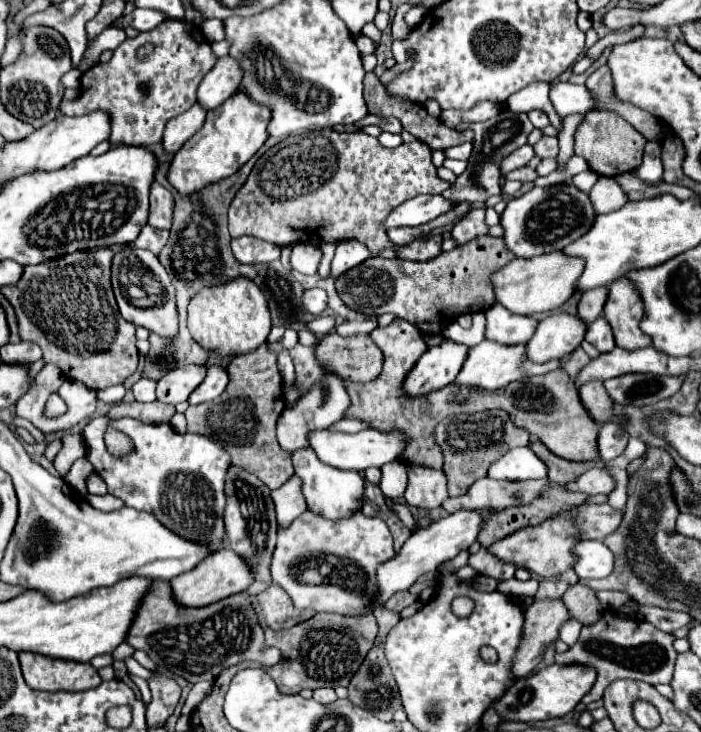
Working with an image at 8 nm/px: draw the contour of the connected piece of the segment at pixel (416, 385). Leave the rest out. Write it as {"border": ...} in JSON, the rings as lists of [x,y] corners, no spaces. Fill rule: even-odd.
{"border":[[[449,340],[449,344],[429,346],[405,376],[403,392],[407,396],[423,396],[451,384],[465,362],[467,346]]]}

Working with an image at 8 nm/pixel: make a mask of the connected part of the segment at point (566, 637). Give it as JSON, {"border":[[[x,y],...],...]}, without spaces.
{"border":[[[567,620],[565,626],[561,626],[561,640],[567,644],[567,646],[573,646],[577,640],[579,640],[579,632],[581,632],[581,622],[577,620]]]}

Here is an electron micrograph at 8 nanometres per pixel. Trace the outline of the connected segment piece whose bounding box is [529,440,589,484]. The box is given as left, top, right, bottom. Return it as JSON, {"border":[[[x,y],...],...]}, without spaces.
{"border":[[[531,442],[529,448],[535,452],[535,454],[546,464],[549,470],[549,480],[551,482],[557,482],[557,484],[565,484],[569,480],[575,480],[579,474],[587,472],[589,468],[582,465],[582,468],[577,468],[577,462],[569,462],[563,460],[558,456],[555,456],[550,452],[544,444],[541,442]]]}

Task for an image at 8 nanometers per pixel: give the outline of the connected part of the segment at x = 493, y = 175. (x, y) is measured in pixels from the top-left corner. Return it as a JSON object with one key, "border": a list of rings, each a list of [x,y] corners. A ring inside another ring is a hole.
{"border":[[[501,112],[499,116],[487,120],[487,122],[477,122],[471,124],[473,132],[475,132],[475,140],[473,140],[473,152],[467,164],[467,170],[457,176],[455,184],[443,192],[445,196],[449,196],[451,200],[455,200],[455,204],[467,200],[467,202],[485,202],[489,196],[503,196],[501,192],[501,160],[505,156],[509,156],[511,152],[515,152],[517,148],[521,148],[523,144],[527,144],[527,136],[533,130],[533,124],[529,122],[527,114],[513,114],[513,112]]]}

